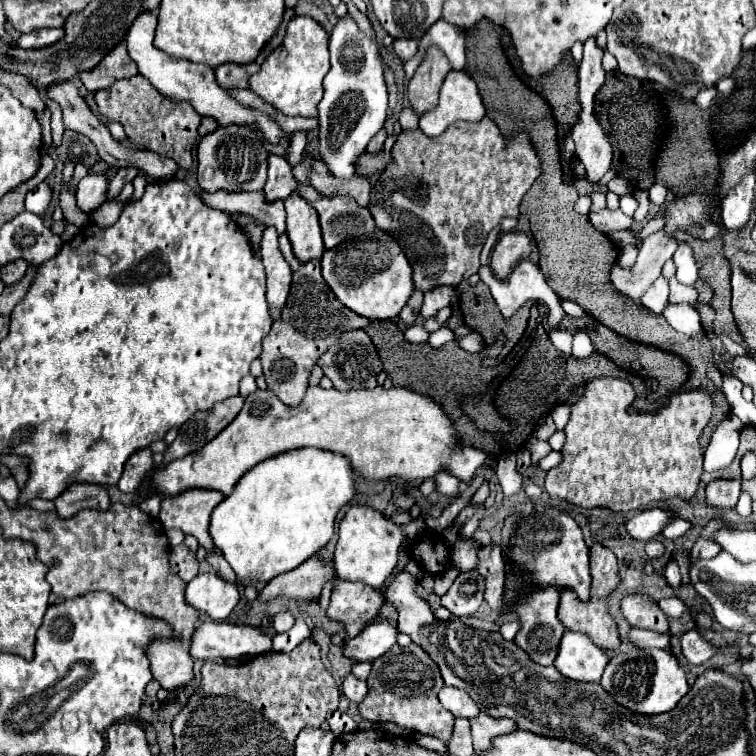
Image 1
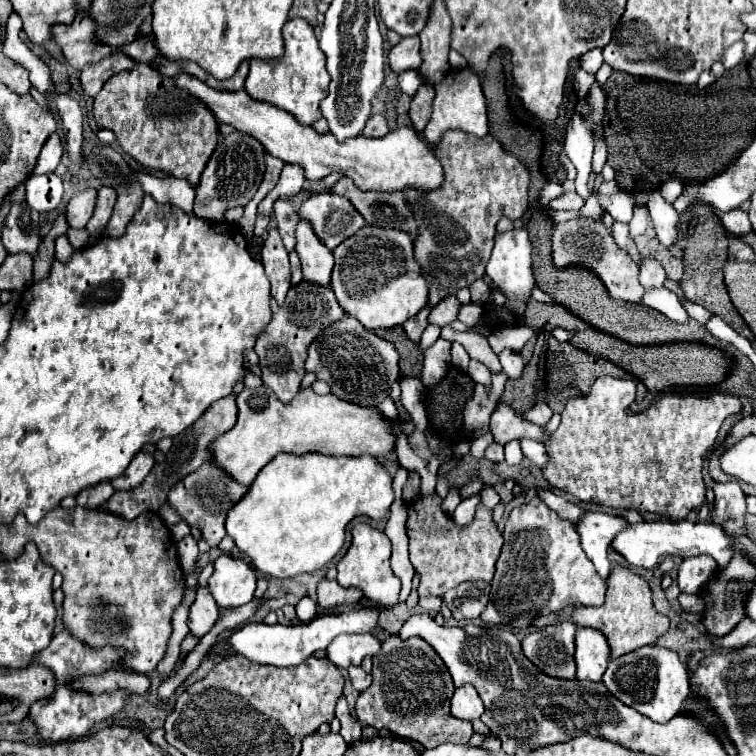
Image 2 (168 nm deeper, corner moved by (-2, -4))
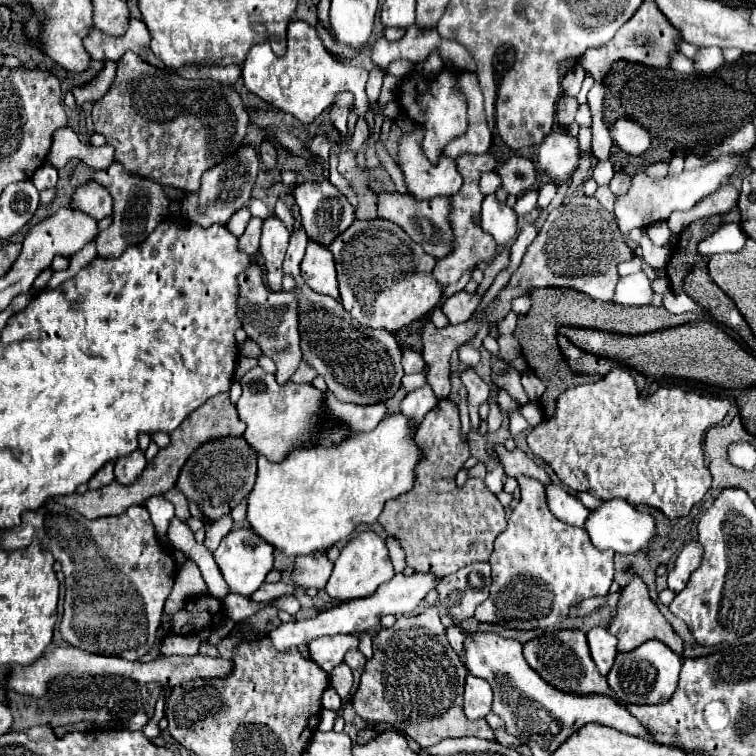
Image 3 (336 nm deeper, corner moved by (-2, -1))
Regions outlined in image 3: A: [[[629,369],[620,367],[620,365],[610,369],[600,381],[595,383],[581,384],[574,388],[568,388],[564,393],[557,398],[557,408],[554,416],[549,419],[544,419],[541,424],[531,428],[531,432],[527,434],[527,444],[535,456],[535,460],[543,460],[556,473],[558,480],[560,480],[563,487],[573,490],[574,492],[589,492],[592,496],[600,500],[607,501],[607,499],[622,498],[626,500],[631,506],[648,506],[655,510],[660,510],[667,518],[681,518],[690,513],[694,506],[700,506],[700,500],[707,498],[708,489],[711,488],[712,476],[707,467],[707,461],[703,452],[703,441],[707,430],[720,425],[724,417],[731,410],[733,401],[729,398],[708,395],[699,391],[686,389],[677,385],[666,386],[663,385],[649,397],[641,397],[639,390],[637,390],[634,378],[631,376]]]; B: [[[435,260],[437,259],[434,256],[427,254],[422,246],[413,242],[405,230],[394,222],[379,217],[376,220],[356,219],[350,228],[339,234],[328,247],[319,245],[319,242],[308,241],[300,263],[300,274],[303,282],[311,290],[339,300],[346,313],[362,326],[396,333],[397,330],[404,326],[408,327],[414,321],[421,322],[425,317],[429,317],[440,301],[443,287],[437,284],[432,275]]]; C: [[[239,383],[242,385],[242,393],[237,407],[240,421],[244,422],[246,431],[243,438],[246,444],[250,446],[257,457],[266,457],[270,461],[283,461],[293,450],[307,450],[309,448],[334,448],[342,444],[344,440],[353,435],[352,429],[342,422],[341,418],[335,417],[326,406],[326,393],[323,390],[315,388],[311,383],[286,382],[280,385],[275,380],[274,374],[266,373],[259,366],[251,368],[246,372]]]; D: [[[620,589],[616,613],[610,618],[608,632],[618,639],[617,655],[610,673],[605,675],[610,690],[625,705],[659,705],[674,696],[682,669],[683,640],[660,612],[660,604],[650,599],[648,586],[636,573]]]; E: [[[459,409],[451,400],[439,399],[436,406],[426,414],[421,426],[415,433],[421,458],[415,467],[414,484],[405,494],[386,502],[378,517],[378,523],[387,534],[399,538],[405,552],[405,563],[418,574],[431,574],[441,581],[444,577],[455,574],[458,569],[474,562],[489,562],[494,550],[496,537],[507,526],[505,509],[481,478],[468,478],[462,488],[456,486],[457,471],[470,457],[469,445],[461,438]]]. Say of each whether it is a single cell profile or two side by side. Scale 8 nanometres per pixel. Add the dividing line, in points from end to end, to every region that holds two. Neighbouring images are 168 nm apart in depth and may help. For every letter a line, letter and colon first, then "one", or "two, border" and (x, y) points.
A: one
B: two, border (327, 247), (334, 261), (339, 299)
C: one
D: two, border (617, 653), (629, 651), (649, 639), (662, 641), (678, 653)
E: one

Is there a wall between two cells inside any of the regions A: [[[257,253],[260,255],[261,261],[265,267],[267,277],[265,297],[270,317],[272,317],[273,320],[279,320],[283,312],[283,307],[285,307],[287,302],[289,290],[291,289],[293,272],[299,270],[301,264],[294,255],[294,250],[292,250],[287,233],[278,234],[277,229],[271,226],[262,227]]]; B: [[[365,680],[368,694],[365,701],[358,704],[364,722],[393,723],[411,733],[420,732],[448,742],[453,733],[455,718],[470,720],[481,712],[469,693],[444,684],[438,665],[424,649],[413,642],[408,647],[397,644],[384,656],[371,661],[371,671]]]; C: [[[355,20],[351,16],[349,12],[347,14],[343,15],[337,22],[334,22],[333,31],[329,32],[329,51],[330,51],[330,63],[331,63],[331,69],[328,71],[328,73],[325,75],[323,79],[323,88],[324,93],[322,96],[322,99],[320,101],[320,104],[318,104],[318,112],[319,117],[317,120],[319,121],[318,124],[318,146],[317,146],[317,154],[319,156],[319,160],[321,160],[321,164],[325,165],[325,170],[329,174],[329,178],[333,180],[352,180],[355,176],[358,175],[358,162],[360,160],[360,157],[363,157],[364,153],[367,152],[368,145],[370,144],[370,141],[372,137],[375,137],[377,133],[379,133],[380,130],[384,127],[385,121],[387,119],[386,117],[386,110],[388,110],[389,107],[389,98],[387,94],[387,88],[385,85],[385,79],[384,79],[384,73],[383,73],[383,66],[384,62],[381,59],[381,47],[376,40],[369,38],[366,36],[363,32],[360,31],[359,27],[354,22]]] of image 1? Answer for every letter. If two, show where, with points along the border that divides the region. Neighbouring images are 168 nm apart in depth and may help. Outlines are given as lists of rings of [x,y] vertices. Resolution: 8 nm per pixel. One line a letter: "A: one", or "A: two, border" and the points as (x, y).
A: two, border (279, 234), (278, 246), (281, 255), (293, 271)
B: two, border (445, 684), (437, 692), (437, 699), (454, 718)
C: one

